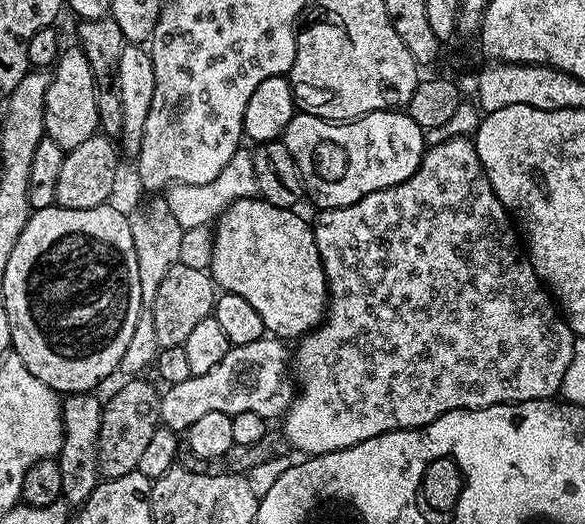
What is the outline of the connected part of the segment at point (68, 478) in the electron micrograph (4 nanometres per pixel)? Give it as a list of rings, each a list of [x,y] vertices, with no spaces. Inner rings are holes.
[[[93,392],[70,394],[61,403],[61,427],[65,435],[61,441],[61,452],[57,463],[59,472],[63,472],[61,497],[73,508],[81,507],[89,499],[101,478],[97,459],[97,437],[101,427],[103,402],[95,395],[96,393]]]

